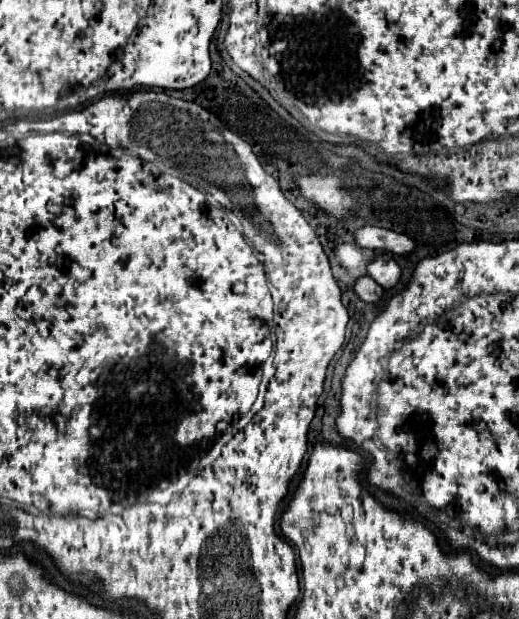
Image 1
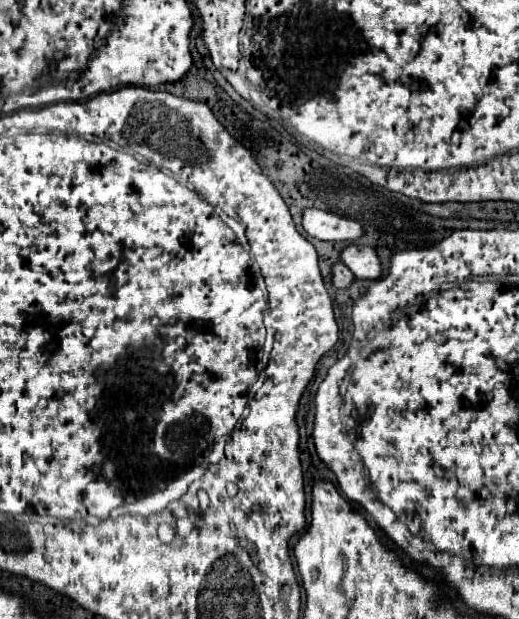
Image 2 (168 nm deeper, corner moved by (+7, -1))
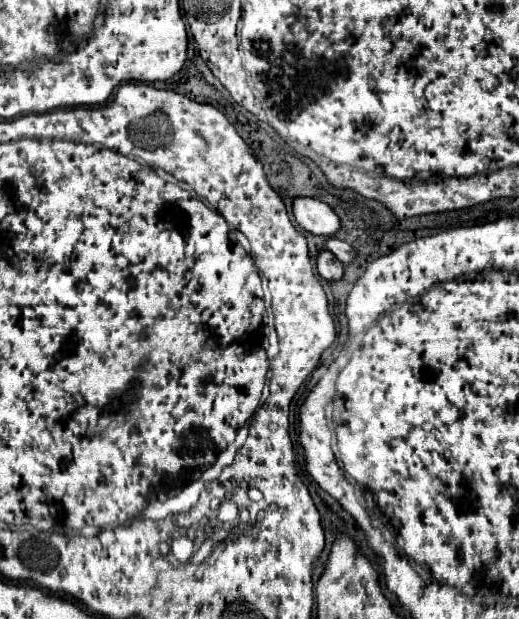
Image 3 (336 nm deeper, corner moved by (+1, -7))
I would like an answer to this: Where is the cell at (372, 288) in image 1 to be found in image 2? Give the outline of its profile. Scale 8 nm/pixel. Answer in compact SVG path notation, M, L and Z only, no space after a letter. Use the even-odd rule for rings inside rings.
M334 264L332 268L332 284L336 288L350 288L354 284L354 274L344 264Z

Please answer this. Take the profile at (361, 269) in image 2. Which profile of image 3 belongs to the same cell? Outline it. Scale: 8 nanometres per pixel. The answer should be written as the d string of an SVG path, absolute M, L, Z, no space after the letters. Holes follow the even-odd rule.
M328 238L326 242L324 242L324 248L326 250L330 250L342 264L350 264L354 258L356 258L356 254L354 254L354 250L352 250L352 246L348 244L348 242L342 242L342 240L338 240L338 238Z

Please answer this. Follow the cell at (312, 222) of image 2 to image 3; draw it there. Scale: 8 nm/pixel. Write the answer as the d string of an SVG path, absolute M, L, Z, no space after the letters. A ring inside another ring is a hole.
M294 196L292 198L292 212L296 222L312 234L322 234L322 236L334 236L336 230L340 228L340 220L334 214L334 210L320 202L318 198L308 198L308 196Z

